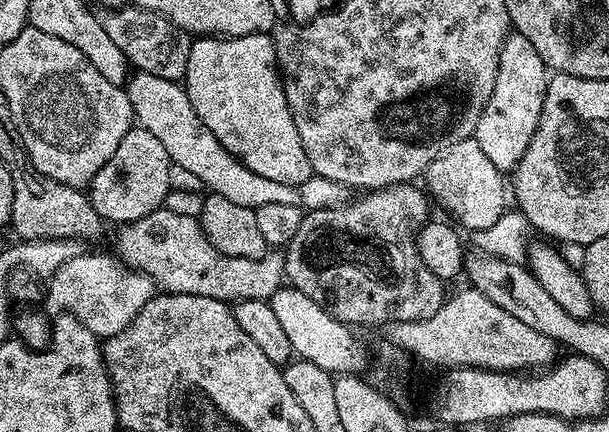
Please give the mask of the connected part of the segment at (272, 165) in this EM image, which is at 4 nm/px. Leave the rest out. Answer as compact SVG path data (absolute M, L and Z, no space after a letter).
M272 34L244 35L234 39L194 38L189 45L183 86L187 97L191 97L191 105L195 105L195 113L199 113L199 121L203 121L203 125L219 137L219 145L223 145L223 149L227 149L227 153L234 155L240 163L247 165L251 173L259 173L259 177L269 177L271 181L283 181L283 185L292 187L307 181L313 174L307 153L303 153L303 141L299 141L299 129L295 129L295 121L289 112Z

